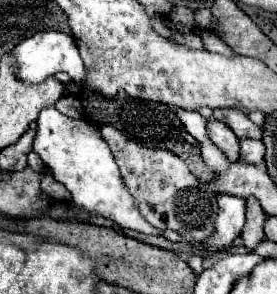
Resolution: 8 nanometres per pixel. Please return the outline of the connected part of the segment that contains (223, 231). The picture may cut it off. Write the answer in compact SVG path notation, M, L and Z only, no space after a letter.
M218 196L218 216L216 232L208 238L208 248L220 248L232 244L232 240L242 232L244 226L244 200L232 196Z

